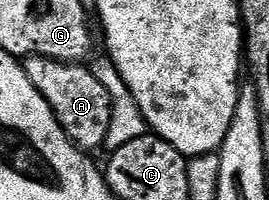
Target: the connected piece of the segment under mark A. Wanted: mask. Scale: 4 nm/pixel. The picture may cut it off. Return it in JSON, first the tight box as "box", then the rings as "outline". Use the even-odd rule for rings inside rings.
{"box":[22,56,111,153],"outline":[[[29,56],[22,61],[25,74],[33,86],[49,102],[57,122],[71,139],[71,143],[83,149],[84,152],[94,153],[94,148],[103,148],[109,134],[109,118],[111,117],[111,99],[109,90],[101,86],[90,67],[83,64],[66,64],[44,56]]]}

